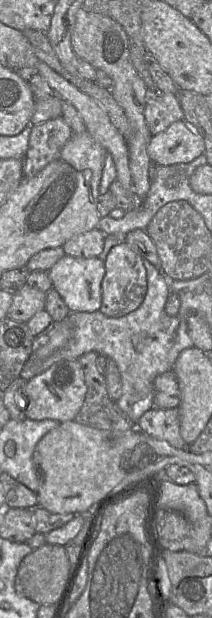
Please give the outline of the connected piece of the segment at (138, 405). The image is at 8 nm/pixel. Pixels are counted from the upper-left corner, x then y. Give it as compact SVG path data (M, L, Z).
M143 260L147 276L147 292L142 304L133 312L119 318L94 312L70 312L67 320L73 327L67 346L44 361L30 358L25 363L20 378L25 381L63 360L78 360L85 353L94 351L111 358L116 363L122 381L121 396L116 402L127 418L136 426L140 417L154 407L153 382L156 376L172 370L168 353L179 327L178 316L169 316L165 304L170 293L170 281L163 272L149 261Z

